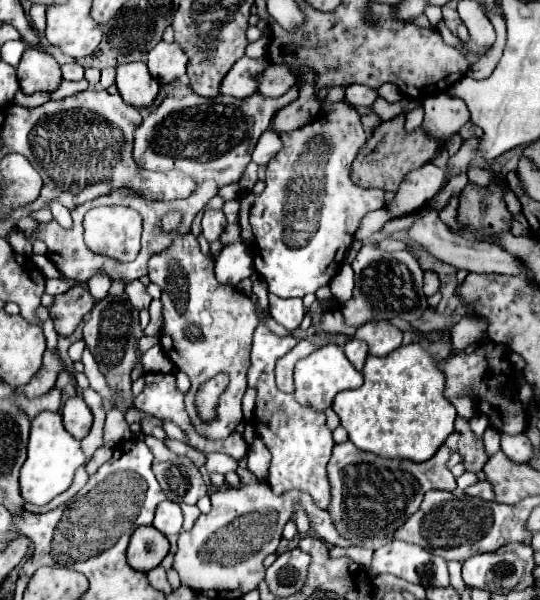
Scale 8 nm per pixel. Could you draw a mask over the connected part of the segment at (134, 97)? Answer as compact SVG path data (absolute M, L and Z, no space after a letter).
M123 63L117 67L117 89L121 97L133 107L149 107L159 91L159 81L149 73L145 63Z

